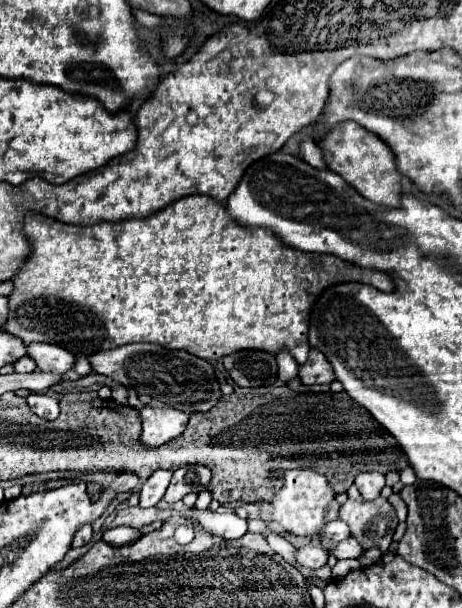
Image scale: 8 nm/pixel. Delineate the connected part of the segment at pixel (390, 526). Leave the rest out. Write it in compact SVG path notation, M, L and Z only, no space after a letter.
M376 497L374 501L348 499L340 507L338 517L348 523L352 537L356 537L364 549L380 547L382 553L388 551L398 527L394 507L384 497Z

